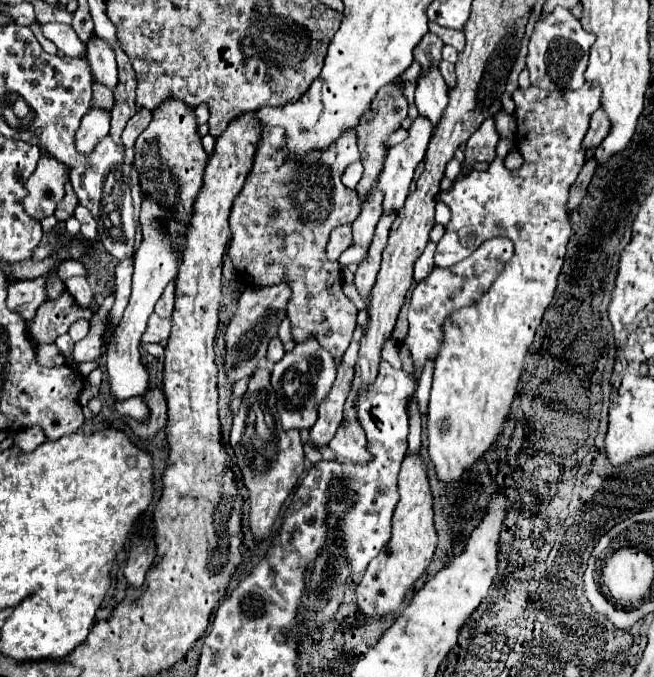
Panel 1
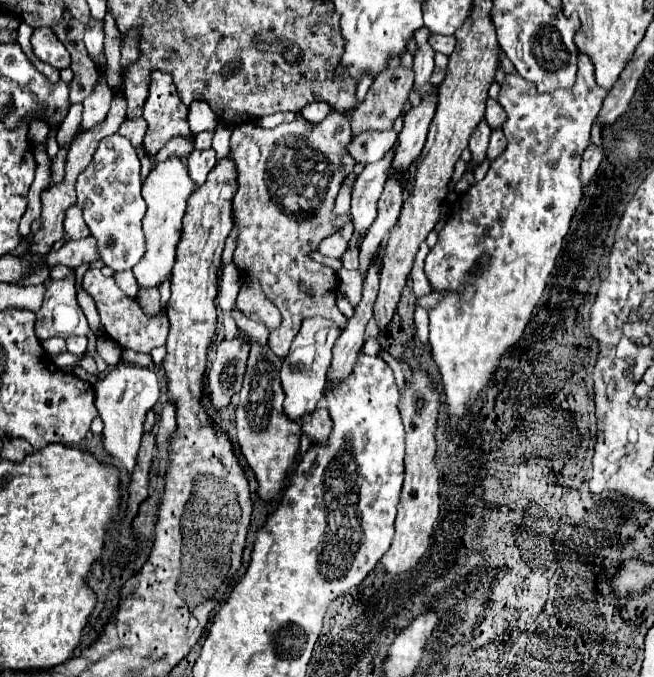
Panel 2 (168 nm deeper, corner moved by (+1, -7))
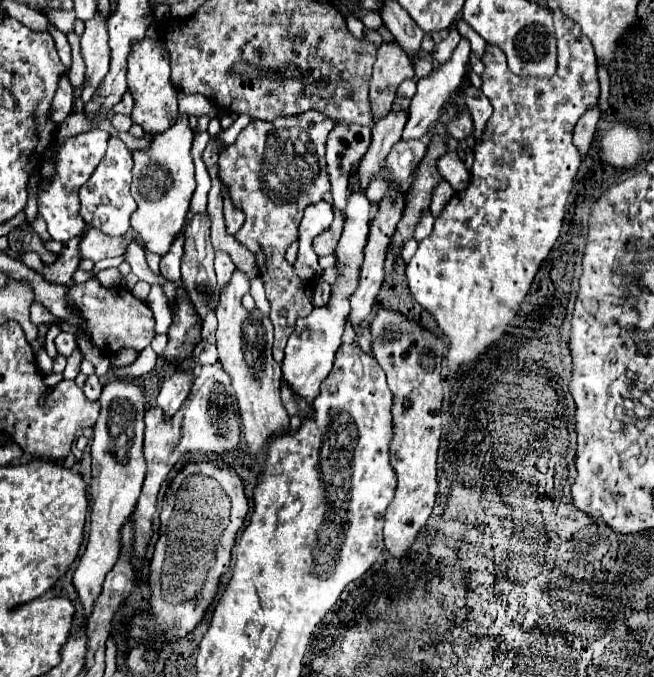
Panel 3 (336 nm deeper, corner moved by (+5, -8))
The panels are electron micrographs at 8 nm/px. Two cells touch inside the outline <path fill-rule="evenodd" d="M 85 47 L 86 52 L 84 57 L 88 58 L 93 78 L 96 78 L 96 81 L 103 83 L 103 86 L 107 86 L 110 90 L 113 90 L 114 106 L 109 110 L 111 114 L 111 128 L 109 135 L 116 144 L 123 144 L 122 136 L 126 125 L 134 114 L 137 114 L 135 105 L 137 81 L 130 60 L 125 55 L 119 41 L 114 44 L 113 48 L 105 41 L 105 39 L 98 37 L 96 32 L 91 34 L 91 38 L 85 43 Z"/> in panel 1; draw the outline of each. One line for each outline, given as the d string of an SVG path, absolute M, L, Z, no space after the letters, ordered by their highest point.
M96 32L91 34L85 47L84 57L88 58L93 78L113 90L113 87L118 83L118 70L113 47L105 39L98 37Z
M121 43L114 44L114 54L118 70L118 83L113 87L114 106L111 114L110 137L116 144L123 144L123 132L129 120L137 114L135 95L137 81L129 58L124 53Z

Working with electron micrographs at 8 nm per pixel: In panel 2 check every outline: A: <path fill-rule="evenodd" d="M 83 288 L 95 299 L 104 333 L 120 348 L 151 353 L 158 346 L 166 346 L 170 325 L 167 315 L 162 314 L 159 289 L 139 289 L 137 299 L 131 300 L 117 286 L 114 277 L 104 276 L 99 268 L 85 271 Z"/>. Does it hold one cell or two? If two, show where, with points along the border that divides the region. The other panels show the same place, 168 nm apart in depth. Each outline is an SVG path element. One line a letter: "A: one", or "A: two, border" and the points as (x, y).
A: two, border (136, 299), (138, 306), (145, 313), (161, 314)

